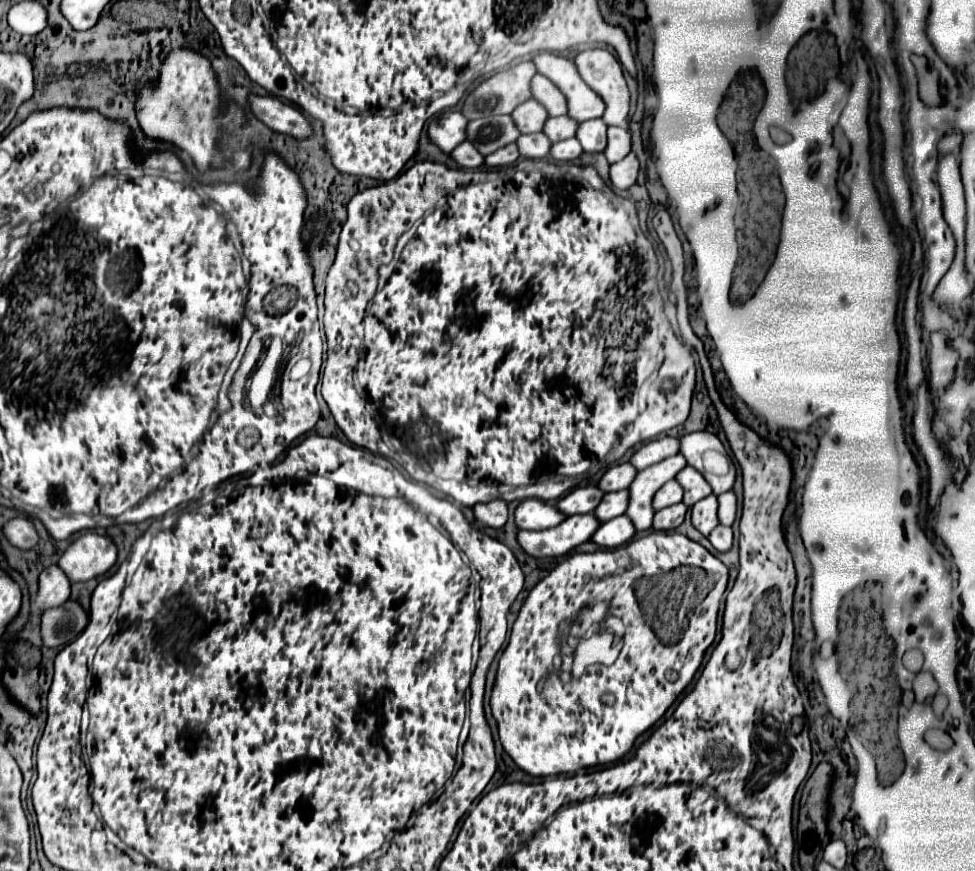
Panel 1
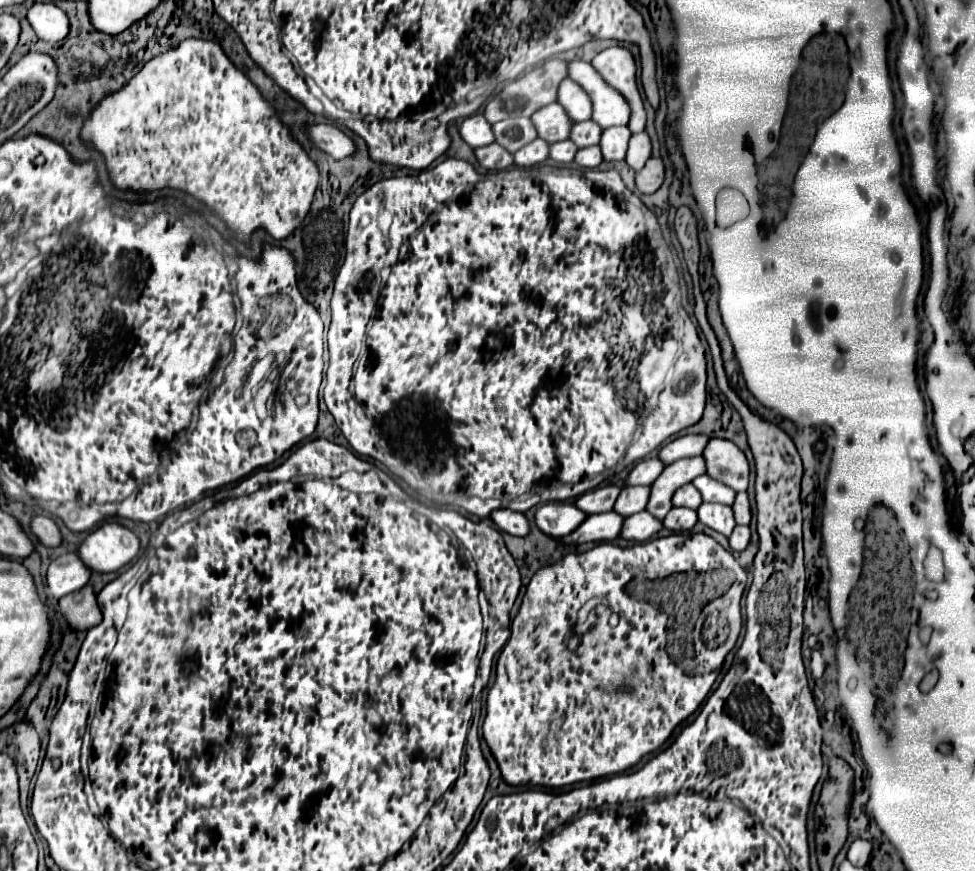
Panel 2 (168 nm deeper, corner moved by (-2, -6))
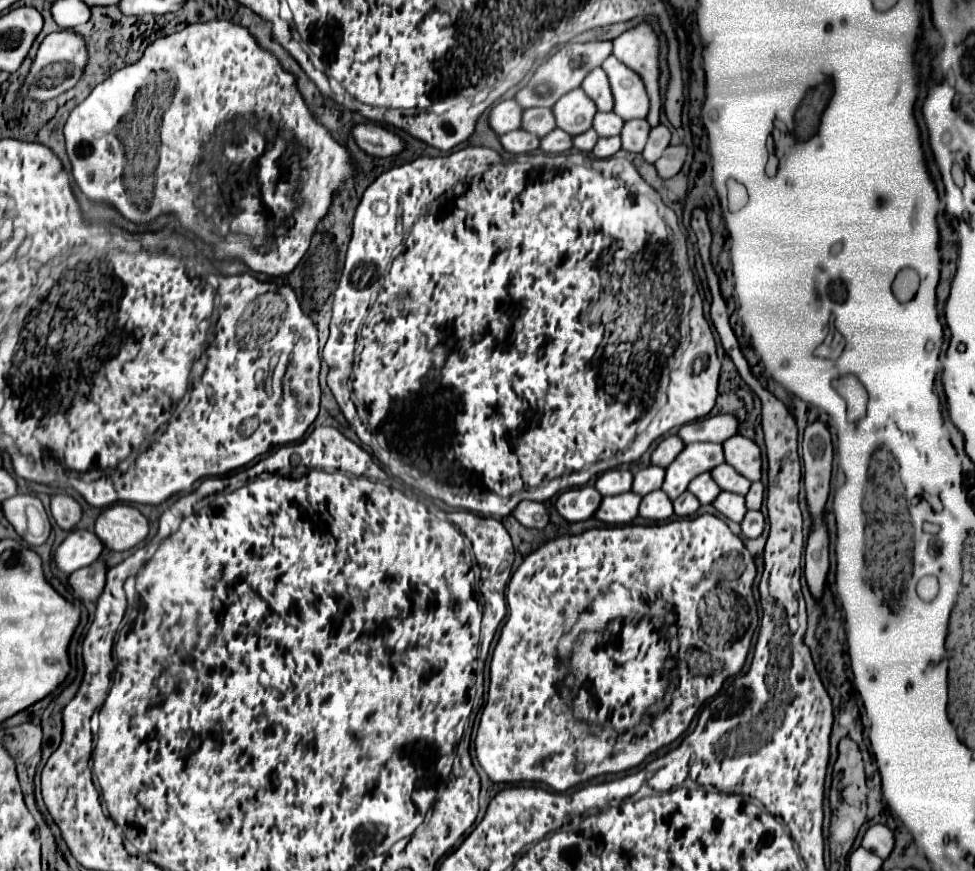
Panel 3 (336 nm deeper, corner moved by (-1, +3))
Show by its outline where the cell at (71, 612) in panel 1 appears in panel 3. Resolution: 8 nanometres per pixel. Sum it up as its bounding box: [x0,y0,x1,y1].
[70,559,108,601]

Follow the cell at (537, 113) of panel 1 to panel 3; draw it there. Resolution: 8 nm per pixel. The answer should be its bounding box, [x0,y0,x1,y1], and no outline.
[552,89,598,135]

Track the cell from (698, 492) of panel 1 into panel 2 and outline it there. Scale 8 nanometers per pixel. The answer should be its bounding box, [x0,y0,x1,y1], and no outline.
[691,474,735,504]

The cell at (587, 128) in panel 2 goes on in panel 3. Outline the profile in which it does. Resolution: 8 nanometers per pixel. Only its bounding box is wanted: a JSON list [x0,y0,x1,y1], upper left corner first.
[594,113,624,137]

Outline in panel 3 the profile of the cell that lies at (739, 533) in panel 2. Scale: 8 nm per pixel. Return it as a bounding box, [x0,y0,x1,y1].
[740,511,764,539]

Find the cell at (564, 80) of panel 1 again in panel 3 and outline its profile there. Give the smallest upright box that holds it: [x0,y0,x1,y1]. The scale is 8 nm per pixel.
[602,57,650,119]

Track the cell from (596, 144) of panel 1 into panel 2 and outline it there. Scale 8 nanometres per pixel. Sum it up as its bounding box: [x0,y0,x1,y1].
[599,126,631,162]

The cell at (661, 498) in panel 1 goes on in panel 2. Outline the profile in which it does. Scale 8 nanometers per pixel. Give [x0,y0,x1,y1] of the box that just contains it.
[673,484,701,510]

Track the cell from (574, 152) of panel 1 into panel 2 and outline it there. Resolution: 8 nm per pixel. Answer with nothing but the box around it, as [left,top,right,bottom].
[573,146,603,168]

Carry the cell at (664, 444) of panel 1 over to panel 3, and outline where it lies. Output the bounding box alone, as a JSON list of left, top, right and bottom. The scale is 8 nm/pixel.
[678,415,738,443]

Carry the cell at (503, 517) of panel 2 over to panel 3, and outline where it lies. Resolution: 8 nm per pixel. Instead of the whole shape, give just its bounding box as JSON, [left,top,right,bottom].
[512,501,550,529]

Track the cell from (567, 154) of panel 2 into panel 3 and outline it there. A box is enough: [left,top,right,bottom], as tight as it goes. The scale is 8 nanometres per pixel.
[574,129,598,153]

